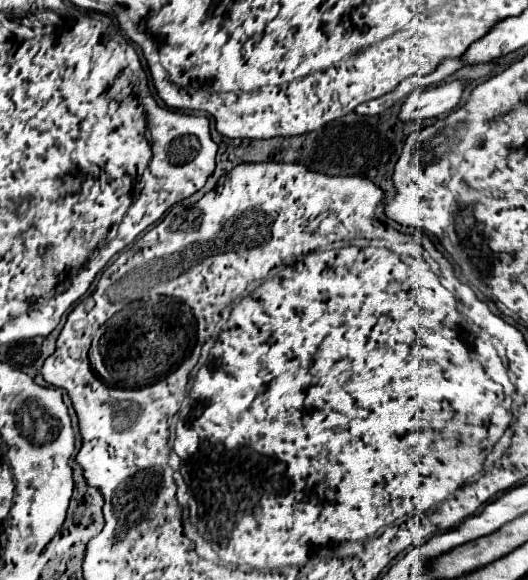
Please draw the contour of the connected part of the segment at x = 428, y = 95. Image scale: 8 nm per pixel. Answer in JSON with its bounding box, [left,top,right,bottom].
[399,81,467,121]

